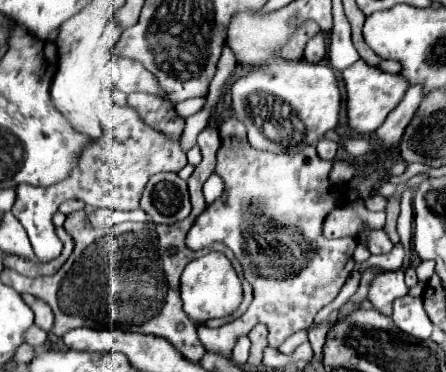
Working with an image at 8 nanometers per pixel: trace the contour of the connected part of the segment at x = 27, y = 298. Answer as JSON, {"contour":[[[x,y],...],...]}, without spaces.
{"contour":[[[22,294],[22,298],[24,298],[24,302],[26,302],[26,304],[32,308],[32,312],[34,312],[34,324],[40,326],[42,330],[50,332],[50,328],[52,328],[52,324],[54,324],[54,314],[52,314],[50,306],[48,306],[44,300],[40,300],[40,298],[32,296],[32,294]]]}

